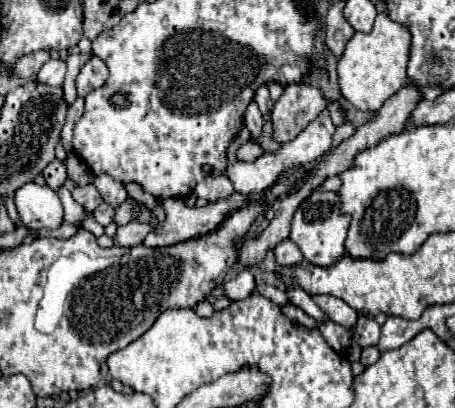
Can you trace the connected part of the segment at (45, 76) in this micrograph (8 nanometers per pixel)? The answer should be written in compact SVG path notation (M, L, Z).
M50 59L38 71L36 81L44 83L44 85L62 85L64 83L64 75L66 75L66 63L62 59Z

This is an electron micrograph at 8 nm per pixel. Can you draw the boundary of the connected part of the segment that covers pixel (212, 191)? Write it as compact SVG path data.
M208 175L194 187L192 193L196 197L202 197L202 199L214 203L214 201L230 197L234 193L234 187L226 175Z

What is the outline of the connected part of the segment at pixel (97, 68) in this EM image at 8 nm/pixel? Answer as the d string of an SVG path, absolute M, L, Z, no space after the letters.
M92 55L90 61L80 69L78 77L76 77L76 89L78 89L78 97L86 97L90 91L102 87L108 79L108 67L106 63Z

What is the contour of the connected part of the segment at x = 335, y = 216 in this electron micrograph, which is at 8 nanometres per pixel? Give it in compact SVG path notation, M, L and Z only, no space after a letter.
M314 191L296 209L296 213L292 217L288 239L292 239L300 247L300 253L302 253L304 261L308 261L312 265L318 265L318 267L328 267L344 255L344 241L346 241L348 227L350 227L350 217L340 213L338 195L334 191L330 191L330 193Z

